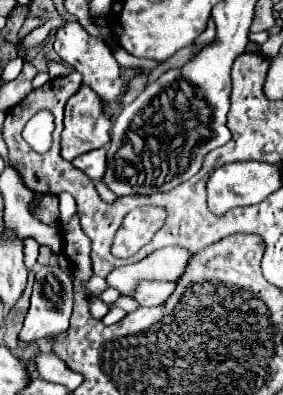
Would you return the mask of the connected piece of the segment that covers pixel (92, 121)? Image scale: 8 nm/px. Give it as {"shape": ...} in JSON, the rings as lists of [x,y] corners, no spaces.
{"shape":[[[82,86],[68,104],[62,130],[62,156],[74,160],[80,154],[102,148],[110,142],[110,118],[102,110],[98,96]]]}

